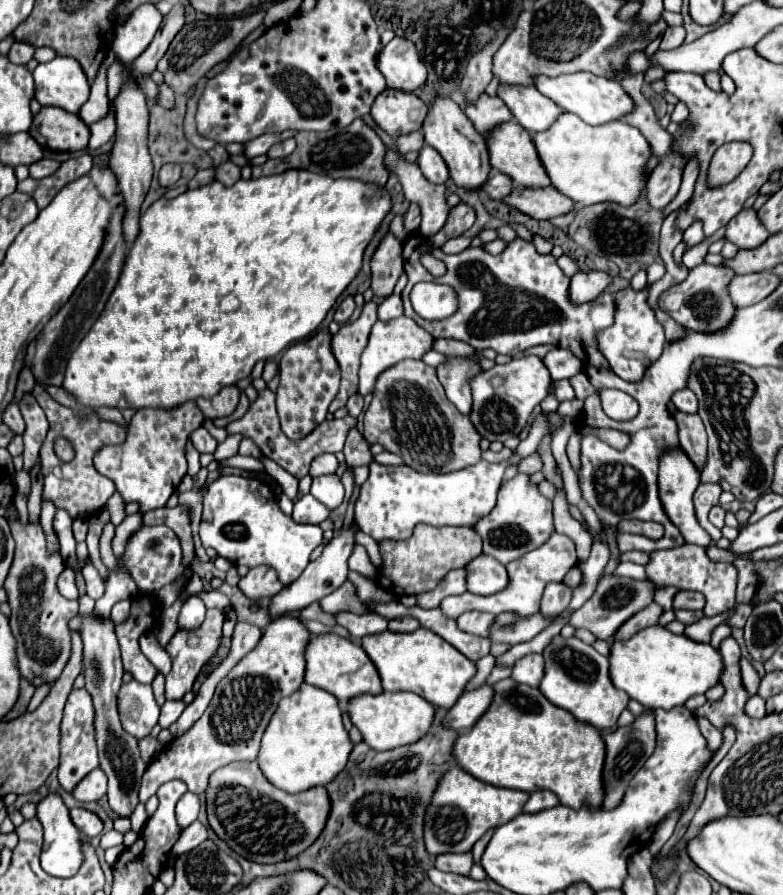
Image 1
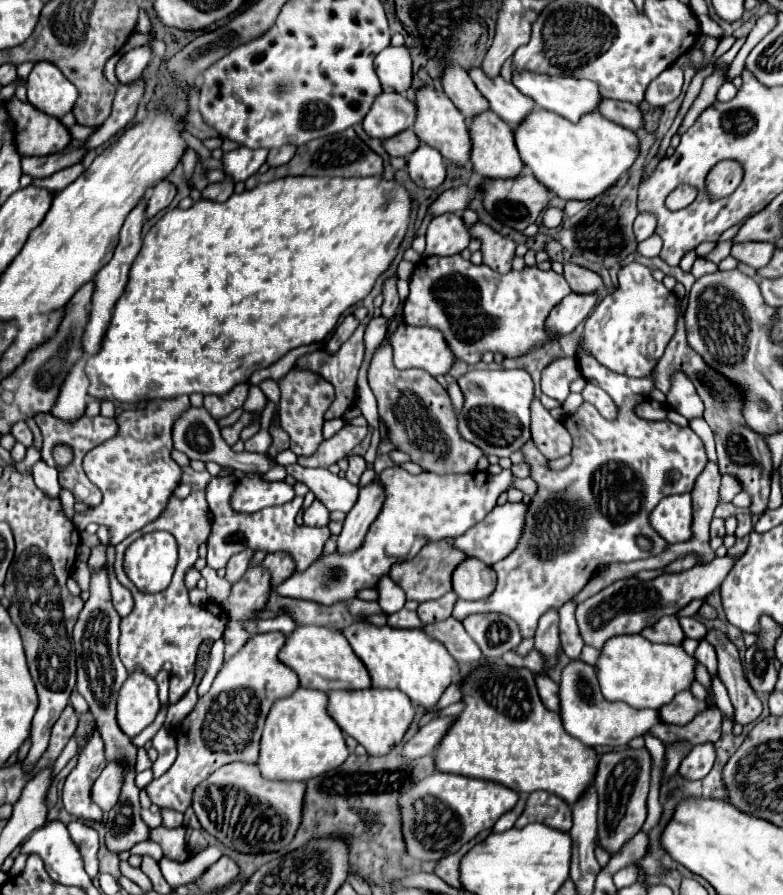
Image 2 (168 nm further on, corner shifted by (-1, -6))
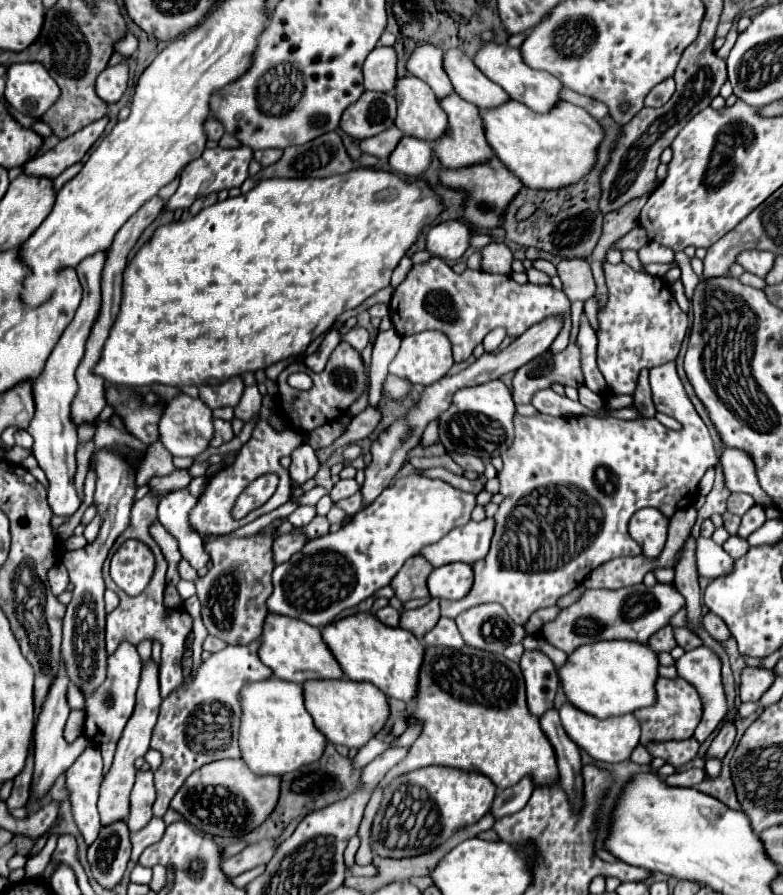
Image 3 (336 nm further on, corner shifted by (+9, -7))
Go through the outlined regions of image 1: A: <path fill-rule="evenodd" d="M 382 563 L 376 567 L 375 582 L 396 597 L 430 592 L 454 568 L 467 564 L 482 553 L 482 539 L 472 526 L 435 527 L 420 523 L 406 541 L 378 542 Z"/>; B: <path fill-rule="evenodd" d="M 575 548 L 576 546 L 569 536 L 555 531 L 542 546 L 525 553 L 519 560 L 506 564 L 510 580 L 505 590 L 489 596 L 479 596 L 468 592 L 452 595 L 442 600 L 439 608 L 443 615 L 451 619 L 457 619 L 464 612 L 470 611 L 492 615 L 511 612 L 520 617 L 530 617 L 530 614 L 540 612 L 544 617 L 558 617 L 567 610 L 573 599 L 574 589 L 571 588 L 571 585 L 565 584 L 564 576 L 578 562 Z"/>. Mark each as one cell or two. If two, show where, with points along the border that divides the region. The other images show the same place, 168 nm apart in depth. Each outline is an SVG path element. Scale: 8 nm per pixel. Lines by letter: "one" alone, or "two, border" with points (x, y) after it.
A: one
B: two, border (563, 581), (550, 581), (543, 588), (539, 602), (540, 611)

